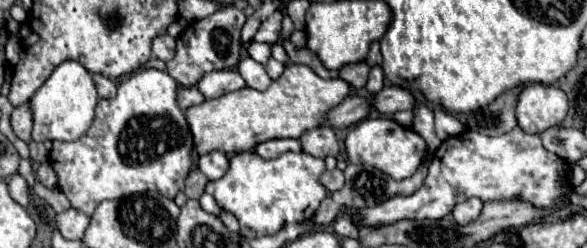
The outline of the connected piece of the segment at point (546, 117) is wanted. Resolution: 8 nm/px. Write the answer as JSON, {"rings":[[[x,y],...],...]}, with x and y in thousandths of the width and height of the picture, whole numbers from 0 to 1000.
{"rings":[[[896,343],[882,391],[879,480],[893,536],[923,536],[947,512],[968,456],[964,375],[940,343]]]}

